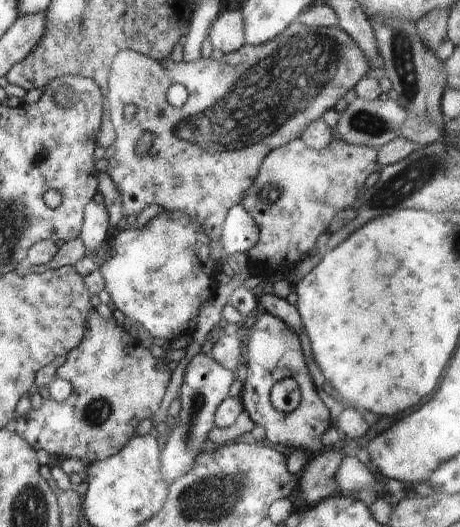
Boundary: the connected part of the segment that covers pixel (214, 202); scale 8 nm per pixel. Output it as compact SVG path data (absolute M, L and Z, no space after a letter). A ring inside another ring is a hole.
M299 21L291 23L283 32L281 32L281 34L278 34L275 38L268 40L266 43L255 46L245 44L239 48L239 50L224 54L219 60L210 56L207 58L199 57L199 60L196 60L195 62L174 62L171 61L170 58L158 61L133 49L121 50L121 52L117 53L117 56L113 59L110 66L108 93L105 97L105 110L110 114L110 119L114 126L114 131L116 132L116 139L113 144L115 154L113 158L108 160L106 172L121 193L121 212L123 216L127 218L128 216L131 216L131 214L137 214L139 210L143 210L150 204L157 204L157 206L162 206L165 212L171 212L171 214L175 212L186 214L186 217L191 217L200 224L200 227L204 230L207 238L219 241L228 210L231 209L233 205L241 203L243 198L245 198L249 187L253 184L253 181L259 174L260 164L265 156L273 149L299 139L304 133L306 126L309 126L316 118L321 117L325 110L333 108L335 102L340 98L343 98L349 90L354 88L357 81L362 79L370 69L370 62L368 61L366 54L344 30L341 30L339 27L314 27L311 25L304 25ZM177 83L183 84L189 95L187 102L181 107L174 107L173 105L169 105L166 101L167 89L172 84ZM130 102L135 104L138 110L135 118L133 118L131 122L126 122L125 119L123 119L123 108ZM143 133L151 133L154 136L154 139L149 154L140 157L135 154L135 145Z

